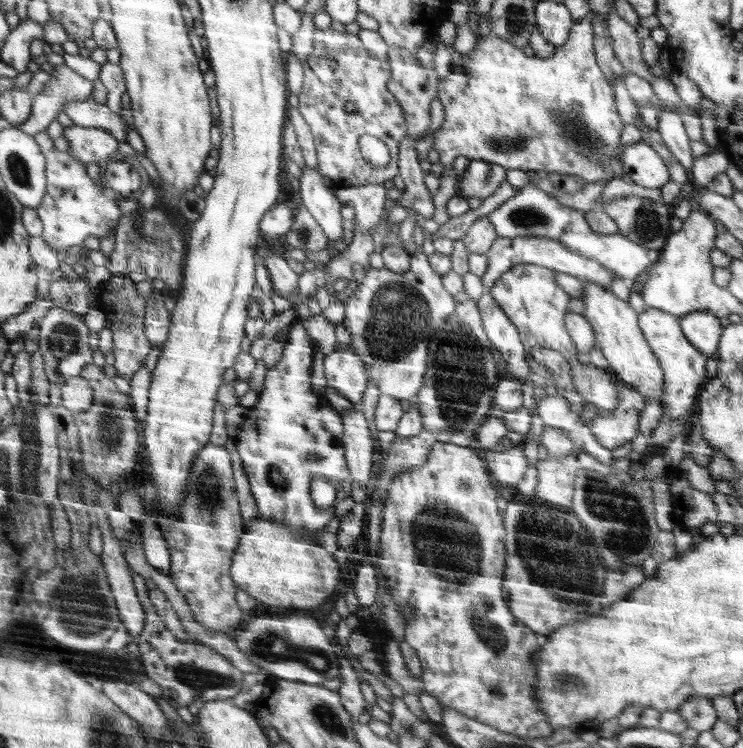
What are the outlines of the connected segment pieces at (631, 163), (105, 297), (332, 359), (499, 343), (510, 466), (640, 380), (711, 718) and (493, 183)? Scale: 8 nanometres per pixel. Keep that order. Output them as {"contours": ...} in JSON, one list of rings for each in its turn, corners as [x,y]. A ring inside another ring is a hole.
{"contours":[[[[642,140],[624,148],[622,165],[632,183],[642,187],[665,187],[671,181],[671,172],[663,157]]],[[[113,273],[111,278],[100,284],[96,288],[100,308],[108,315],[107,328],[114,333],[115,338],[115,356],[119,375],[130,380],[138,369],[145,364],[148,352],[153,348],[146,338],[145,330],[145,313],[148,309],[146,306],[147,298],[138,294],[135,283],[122,273]]],[[[350,346],[338,348],[324,357],[324,372],[328,386],[335,388],[351,403],[360,405],[368,384],[366,364]]],[[[488,290],[483,292],[483,295],[477,300],[477,304],[483,316],[488,340],[496,345],[497,352],[508,364],[510,374],[512,374],[510,378],[518,379],[522,384],[525,378],[529,379],[530,364],[519,331],[508,320],[507,313],[500,308],[495,297]]],[[[516,445],[509,450],[498,448],[486,450],[488,470],[500,486],[514,487],[528,470],[529,462],[524,455],[523,445]]],[[[585,281],[586,295],[578,299],[584,301],[584,318],[586,322],[592,326],[596,337],[597,347],[603,352],[608,362],[608,367],[611,373],[616,374],[617,377],[624,383],[630,384],[632,388],[638,389],[639,393],[648,400],[661,400],[664,390],[664,371],[660,366],[659,359],[652,352],[651,345],[647,343],[646,337],[643,335],[642,326],[639,325],[639,314],[629,305],[628,302],[618,299],[609,287],[595,282]]],[[[708,697],[689,698],[676,711],[686,720],[689,728],[694,728],[700,732],[710,730],[718,718],[711,698]]],[[[470,161],[460,178],[460,197],[478,197],[482,201],[507,182],[509,170],[488,161]]]]}

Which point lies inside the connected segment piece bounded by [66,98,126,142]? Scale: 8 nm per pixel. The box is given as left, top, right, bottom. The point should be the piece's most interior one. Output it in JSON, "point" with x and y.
{"point":[90,113]}

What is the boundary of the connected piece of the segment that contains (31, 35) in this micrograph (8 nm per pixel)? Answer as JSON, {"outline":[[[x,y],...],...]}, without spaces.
{"outline":[[[28,17],[16,27],[2,54],[2,61],[12,64],[19,70],[20,74],[28,71],[28,64],[34,57],[32,43],[44,39],[46,29],[37,20]]]}

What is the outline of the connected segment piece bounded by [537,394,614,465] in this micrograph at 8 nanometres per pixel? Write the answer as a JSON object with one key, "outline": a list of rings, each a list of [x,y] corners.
{"outline":[[[556,394],[539,398],[537,411],[544,426],[562,430],[577,450],[591,454],[602,464],[612,464],[612,451],[598,442],[590,427],[576,412],[570,410],[569,402],[564,397]]]}

